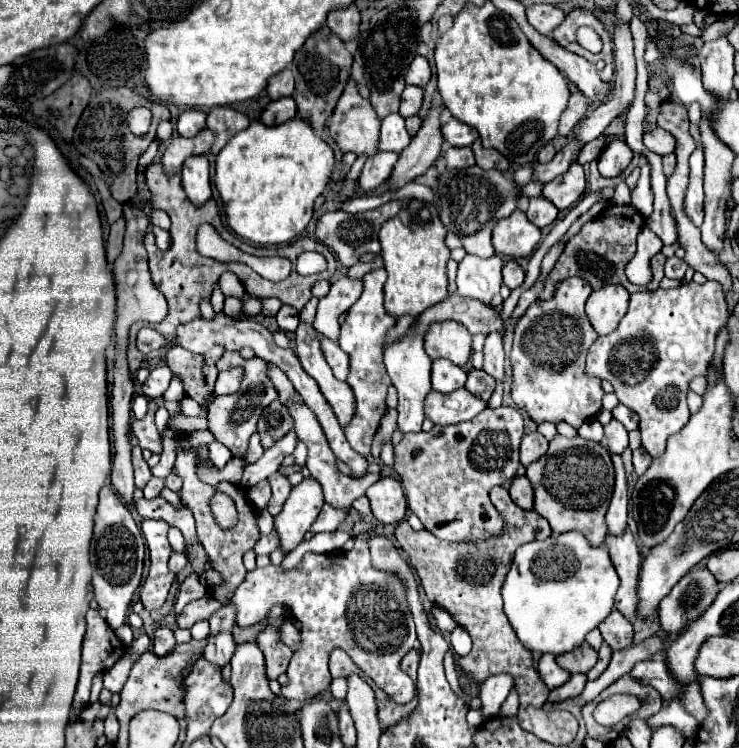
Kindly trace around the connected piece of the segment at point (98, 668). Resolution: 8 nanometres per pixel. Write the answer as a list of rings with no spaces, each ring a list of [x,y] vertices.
[[[88,610],[86,624],[88,630],[82,648],[82,668],[80,668],[78,688],[72,704],[78,710],[84,709],[84,706],[89,704],[92,678],[112,668],[112,664],[116,664],[116,660],[122,658],[126,650],[126,646],[118,640],[118,636],[98,614],[98,610]]]

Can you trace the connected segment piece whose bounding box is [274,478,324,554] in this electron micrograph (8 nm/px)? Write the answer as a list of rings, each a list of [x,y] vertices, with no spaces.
[[[306,478],[298,486],[294,486],[282,512],[274,518],[274,530],[280,538],[280,550],[288,554],[304,540],[308,528],[320,514],[322,504],[324,496],[320,484],[314,478]]]

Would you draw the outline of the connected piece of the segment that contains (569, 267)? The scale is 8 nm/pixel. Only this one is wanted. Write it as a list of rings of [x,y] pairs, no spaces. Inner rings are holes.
[[[608,204],[598,214],[598,218],[584,224],[582,230],[566,244],[564,252],[560,254],[560,260],[556,260],[556,268],[552,268],[552,274],[548,274],[548,284],[544,284],[544,292],[540,292],[540,300],[550,300],[556,282],[568,276],[580,276],[588,280],[592,290],[598,290],[606,284],[620,284],[628,292],[638,292],[642,286],[630,284],[624,274],[624,268],[636,254],[636,236],[642,226],[644,218],[632,206]]]

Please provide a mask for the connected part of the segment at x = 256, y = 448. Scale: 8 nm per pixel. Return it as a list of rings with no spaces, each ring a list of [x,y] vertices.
[[[254,432],[252,438],[250,438],[250,446],[248,446],[248,454],[246,454],[244,462],[246,462],[246,464],[256,462],[256,460],[262,456],[262,452],[264,452],[264,448],[260,446],[260,436],[258,432]]]

